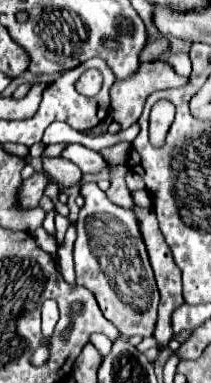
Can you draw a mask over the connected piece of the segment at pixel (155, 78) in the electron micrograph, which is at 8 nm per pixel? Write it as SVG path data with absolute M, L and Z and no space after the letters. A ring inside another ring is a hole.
M166 61L142 63L138 73L130 79L116 81L110 89L110 117L128 129L134 125L142 113L144 101L150 93L158 89L184 87L188 83L186 77L180 77Z

